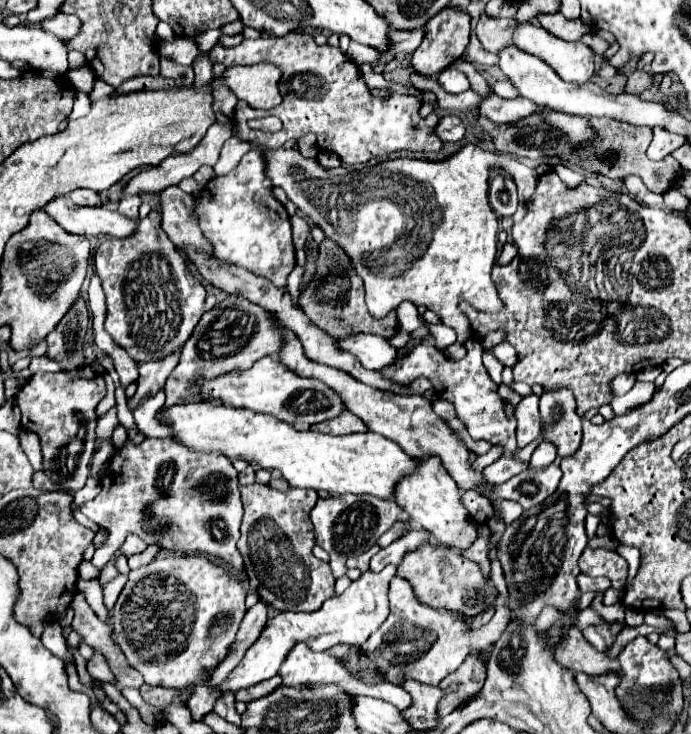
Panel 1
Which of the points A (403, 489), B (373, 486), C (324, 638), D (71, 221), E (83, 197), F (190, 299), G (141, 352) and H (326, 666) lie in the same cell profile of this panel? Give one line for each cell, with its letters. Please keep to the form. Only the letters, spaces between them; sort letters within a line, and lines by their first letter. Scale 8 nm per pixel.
A
B
C
D
E
F G
H

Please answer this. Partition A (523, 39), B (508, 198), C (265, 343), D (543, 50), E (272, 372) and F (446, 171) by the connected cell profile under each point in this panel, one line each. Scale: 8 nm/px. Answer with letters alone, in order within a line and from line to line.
A D
B
C
E
F

